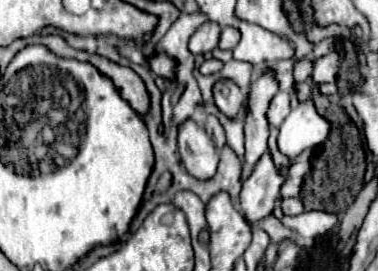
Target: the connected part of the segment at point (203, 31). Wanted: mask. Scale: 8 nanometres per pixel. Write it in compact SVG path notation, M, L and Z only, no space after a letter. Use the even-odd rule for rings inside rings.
M206 21L190 37L190 51L194 55L198 55L198 53L210 53L218 45L218 39L220 39L220 25L214 23L214 21Z

